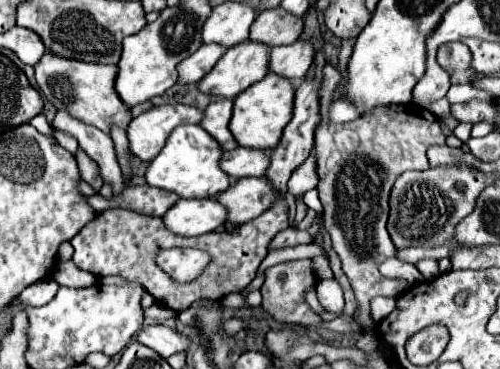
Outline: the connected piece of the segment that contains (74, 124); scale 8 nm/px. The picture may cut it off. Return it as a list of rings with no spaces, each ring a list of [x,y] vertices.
[[[58,112],[52,126],[78,140],[80,150],[84,150],[98,164],[100,176],[106,184],[112,186],[114,196],[120,196],[124,190],[124,182],[122,182],[120,166],[118,166],[118,160],[114,154],[112,138],[94,126],[82,124],[80,120],[66,116],[66,112]]]

